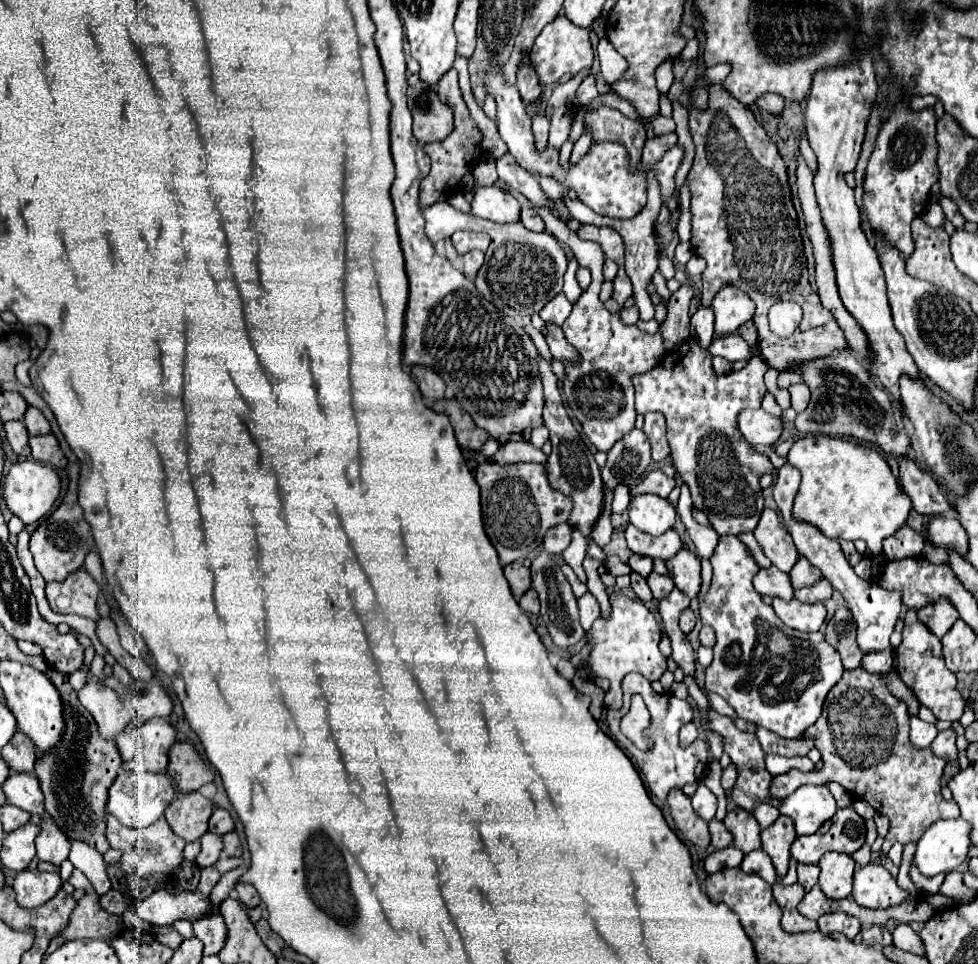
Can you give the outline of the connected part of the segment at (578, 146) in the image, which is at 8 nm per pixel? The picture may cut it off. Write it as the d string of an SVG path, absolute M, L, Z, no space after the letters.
M583 132L580 138L575 142L570 156L571 163L578 162L588 151L592 142L590 132Z

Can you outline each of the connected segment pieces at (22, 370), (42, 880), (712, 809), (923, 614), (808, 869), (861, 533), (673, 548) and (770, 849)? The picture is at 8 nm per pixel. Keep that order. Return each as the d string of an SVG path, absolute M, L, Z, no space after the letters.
M28 359L28 361L22 361L22 363L16 365L16 377L18 377L18 381L24 383L26 387L32 385L32 381L30 381L30 377L28 377L28 369L30 369L32 365L34 365L34 359Z
M26 869L14 877L16 901L28 909L38 907L48 899L52 899L60 887L62 887L62 879L58 873Z
M700 783L698 791L694 793L692 805L694 805L694 811L696 811L704 821L712 821L712 819L714 819L714 815L716 815L716 795L714 795L704 783Z
M938 601L936 605L926 605L924 609L920 609L918 617L936 637L942 637L954 625L958 613L948 601Z
M798 863L796 871L798 871L798 883L804 887L804 891L810 891L810 889L816 885L816 881L818 881L820 867L818 867L818 865L804 865L804 863Z
M828 435L800 437L788 453L788 463L800 469L802 483L792 507L792 519L818 527L830 539L864 539L872 555L882 553L882 539L894 535L912 509L908 495L898 491L896 477L870 443L834 439Z
M628 525L626 527L626 541L628 541L628 547L632 553L646 555L652 559L662 559L662 561L674 557L682 549L682 541L674 529L666 531L664 535L654 537L654 535L642 533L634 525Z
M780 815L776 823L762 829L760 837L762 837L762 851L770 855L778 877L784 877L788 871L788 863L790 863L790 847L796 839L794 821L790 817Z

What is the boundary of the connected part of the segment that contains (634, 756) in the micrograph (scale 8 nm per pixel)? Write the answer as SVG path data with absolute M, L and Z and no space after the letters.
M630 673L624 677L622 681L622 689L624 689L624 707L630 707L630 697L634 693L642 693L644 701L646 701L646 707L652 715L652 725L650 725L650 737L654 741L654 747L650 751L640 751L638 747L634 747L634 743L622 735L620 731L620 719L622 719L622 709L618 711L610 711L608 713L608 723L610 723L610 731L616 739L616 743L620 745L620 749L624 749L624 753L632 759L632 763L636 765L638 771L642 771L646 783L648 783L648 789L652 795L656 795L660 801L666 799L666 795L672 791L672 789L682 789L686 783L694 783L694 781L700 781L704 777L704 771L706 771L706 765L708 765L708 743L706 741L696 741L694 745L682 749L680 743L678 743L678 731L684 723L692 721L694 717L694 711L690 707L688 701L682 701L682 699L676 699L674 695L670 693L654 693L654 689L650 687L650 681L644 679L642 675L638 673Z

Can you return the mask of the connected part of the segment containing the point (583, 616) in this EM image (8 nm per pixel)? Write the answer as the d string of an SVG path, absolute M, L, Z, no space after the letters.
M584 593L582 599L578 599L578 609L580 609L580 625L588 631L594 619L600 617L600 605L592 593Z

